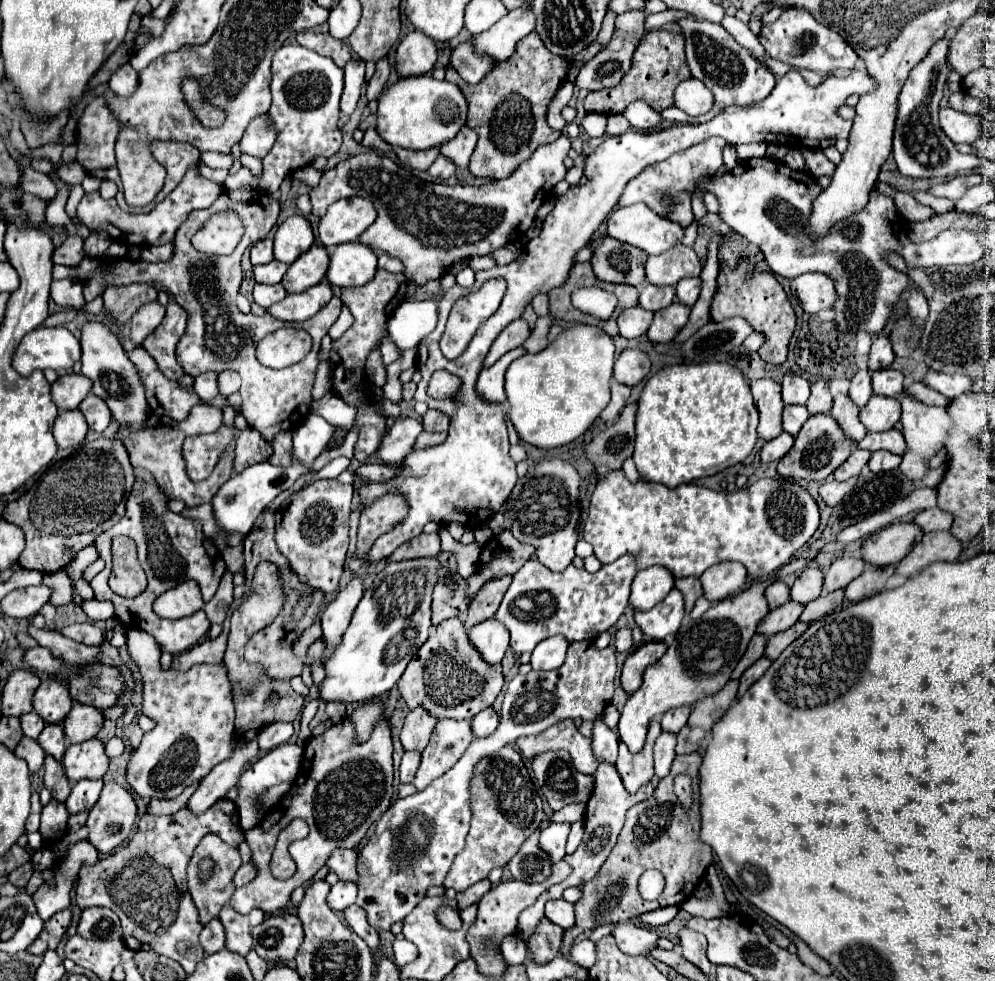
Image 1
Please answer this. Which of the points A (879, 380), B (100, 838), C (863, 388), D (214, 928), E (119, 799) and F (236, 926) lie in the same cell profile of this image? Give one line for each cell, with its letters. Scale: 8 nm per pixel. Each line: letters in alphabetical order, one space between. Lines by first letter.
A
B E
C
D
F

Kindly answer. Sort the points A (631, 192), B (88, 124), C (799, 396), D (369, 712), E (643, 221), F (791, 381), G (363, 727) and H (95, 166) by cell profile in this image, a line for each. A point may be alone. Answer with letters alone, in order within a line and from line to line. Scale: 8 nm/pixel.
A
B H
C F
D G
E

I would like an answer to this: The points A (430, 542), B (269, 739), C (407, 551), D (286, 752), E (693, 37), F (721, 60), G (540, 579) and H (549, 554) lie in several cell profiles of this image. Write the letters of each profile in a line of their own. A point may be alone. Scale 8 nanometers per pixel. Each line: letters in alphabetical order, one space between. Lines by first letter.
A C
B
D
E F
G
H

